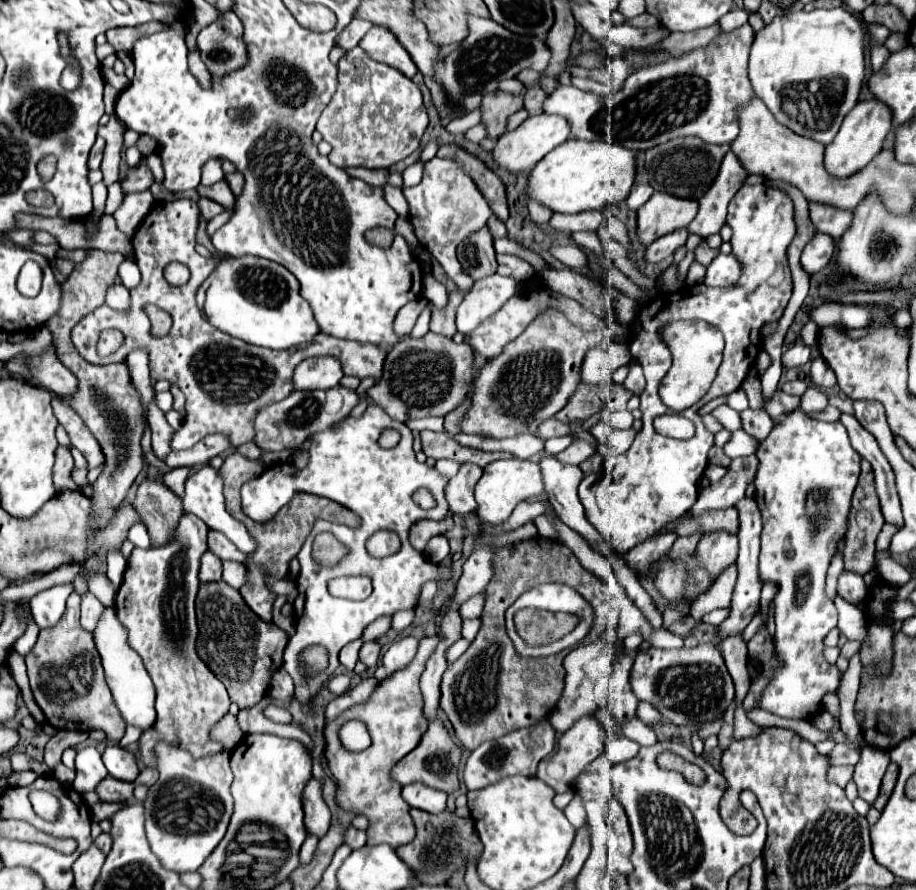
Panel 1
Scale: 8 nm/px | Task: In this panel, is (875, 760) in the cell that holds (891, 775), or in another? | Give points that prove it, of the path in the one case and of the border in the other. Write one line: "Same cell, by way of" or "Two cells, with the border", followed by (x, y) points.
Two cells, with the border (873, 805), (875, 803), (875, 800), (879, 797), (882, 779), (884, 778), (885, 772), (887, 771), (887, 768), (889, 767), (889, 764), (892, 761)

